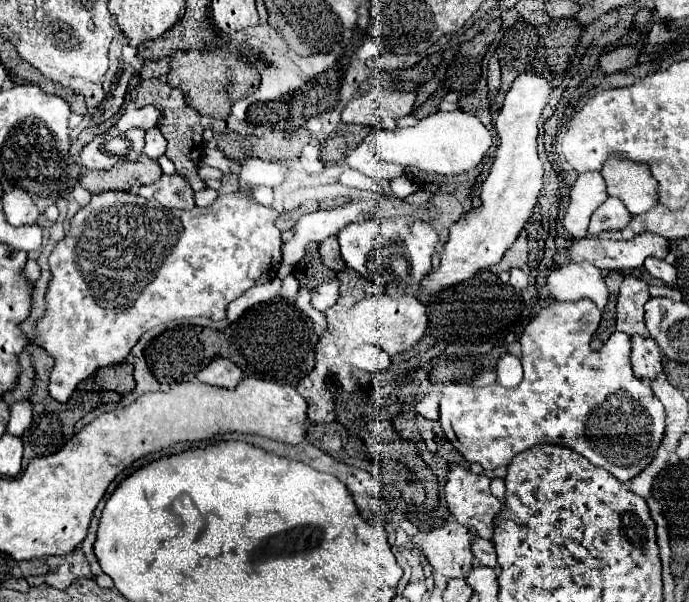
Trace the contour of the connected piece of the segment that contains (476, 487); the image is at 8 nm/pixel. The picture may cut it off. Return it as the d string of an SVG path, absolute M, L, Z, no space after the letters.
M451 465L451 471L447 475L445 485L445 499L449 505L449 511L455 515L455 519L463 525L475 527L479 537L491 539L493 535L493 517L501 511L501 501L495 499L489 491L489 477L485 473L473 473L461 465Z

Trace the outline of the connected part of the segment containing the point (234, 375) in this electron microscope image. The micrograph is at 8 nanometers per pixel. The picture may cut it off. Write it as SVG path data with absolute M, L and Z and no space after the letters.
M215 357L203 371L199 371L197 379L207 385L217 385L225 389L235 389L243 377L243 371L225 357Z

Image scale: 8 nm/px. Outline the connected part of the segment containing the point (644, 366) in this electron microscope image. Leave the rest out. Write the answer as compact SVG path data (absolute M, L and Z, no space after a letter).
M633 335L631 337L631 365L635 375L653 379L661 373L661 351L659 345L655 345L655 339Z

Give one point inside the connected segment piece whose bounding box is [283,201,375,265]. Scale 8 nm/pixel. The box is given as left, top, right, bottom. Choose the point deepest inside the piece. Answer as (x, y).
(313, 228)

